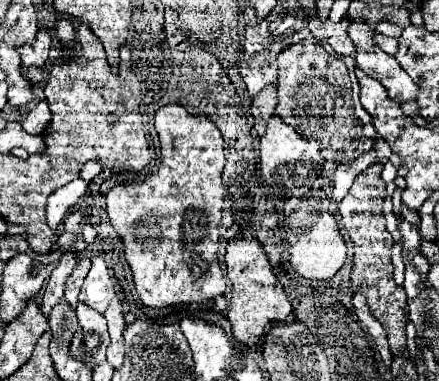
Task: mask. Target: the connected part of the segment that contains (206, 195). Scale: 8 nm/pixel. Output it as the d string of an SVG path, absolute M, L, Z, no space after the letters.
M177 103L159 107L153 117L161 143L159 169L149 181L111 187L106 196L109 221L123 239L137 293L147 307L209 301L225 293L221 271L211 269L211 253L221 251L231 239L223 233L221 217L223 137L209 117L191 115Z

